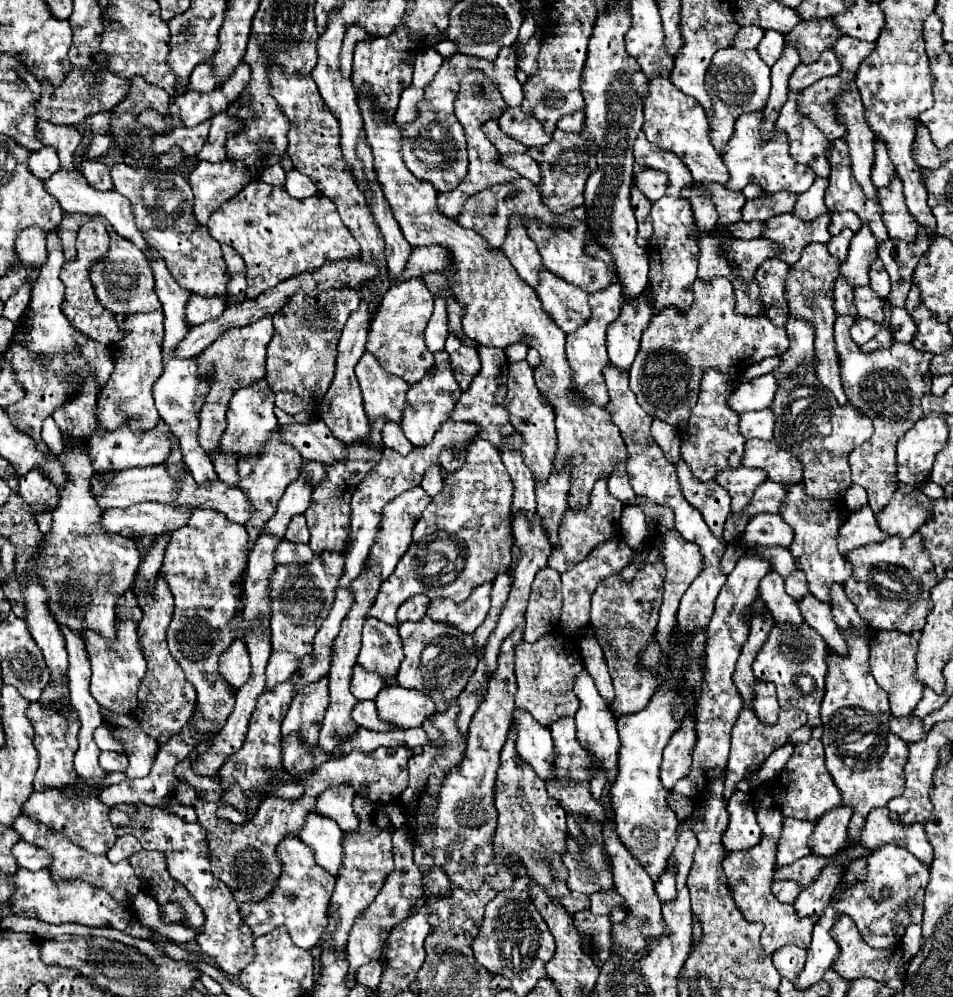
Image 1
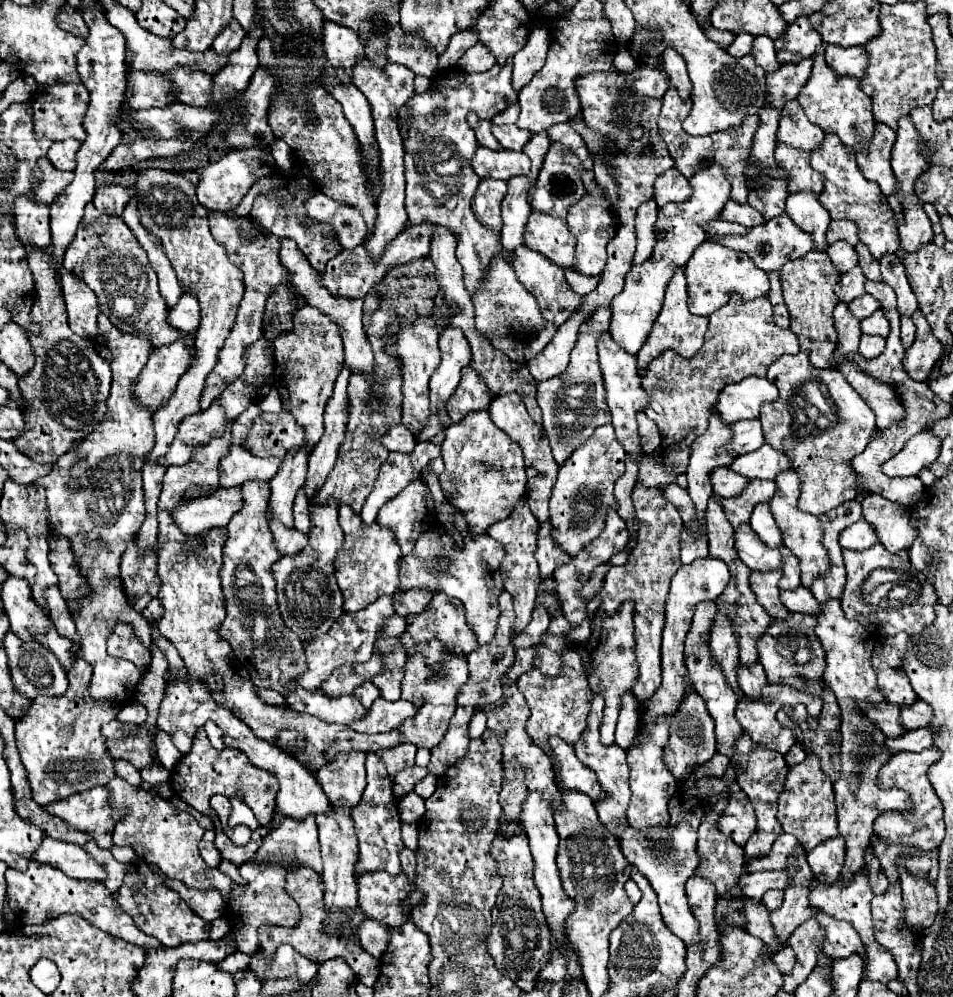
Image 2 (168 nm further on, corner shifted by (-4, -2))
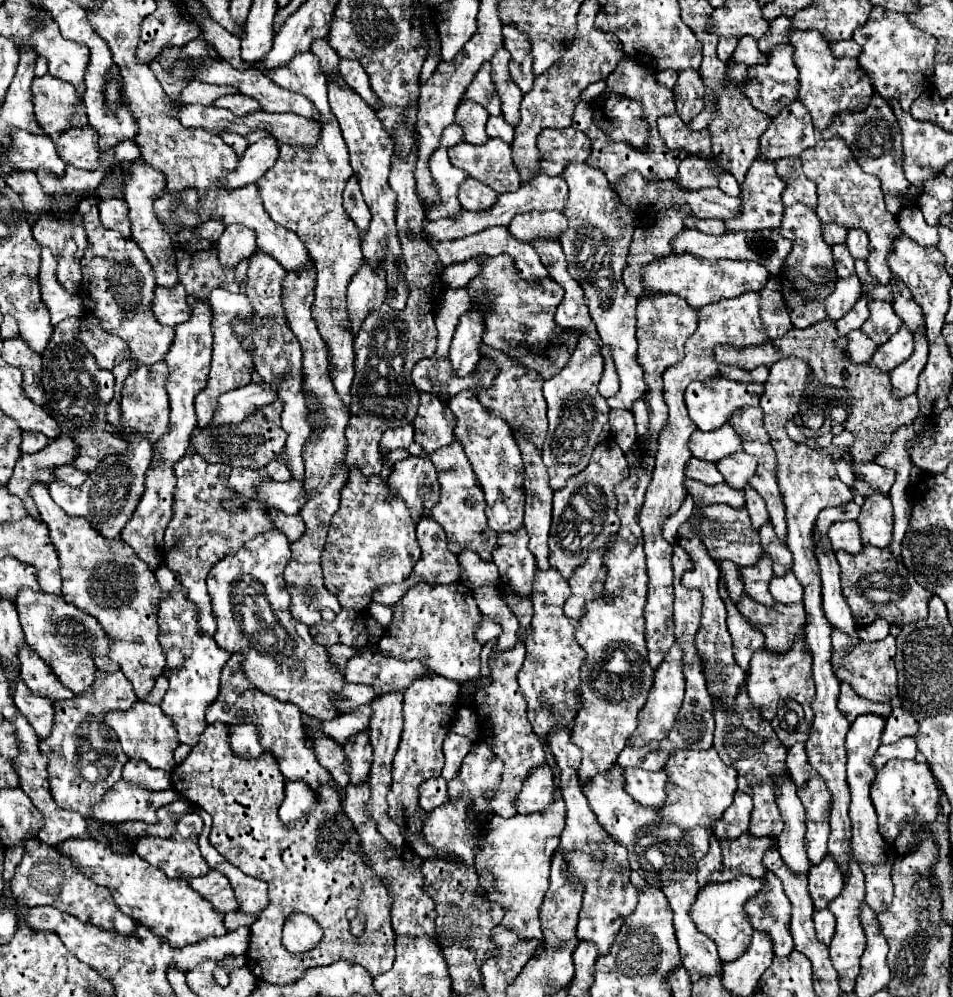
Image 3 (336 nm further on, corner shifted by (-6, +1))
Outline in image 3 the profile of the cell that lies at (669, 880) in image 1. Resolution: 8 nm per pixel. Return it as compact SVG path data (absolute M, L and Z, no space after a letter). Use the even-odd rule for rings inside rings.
M713 747L707 751L675 751L671 753L665 771L671 775L671 783L667 783L667 803L659 811L639 807L639 803L623 791L623 769L619 769L619 775L595 775L587 783L581 783L581 787L599 823L613 839L617 839L617 843L627 847L631 869L637 871L649 885L659 887L665 893L673 911L683 967L691 981L695 981L719 971L721 959L715 943L695 927L689 913L699 893L699 887L695 887L697 863L709 851L713 823L733 803L737 771L735 767L725 765Z

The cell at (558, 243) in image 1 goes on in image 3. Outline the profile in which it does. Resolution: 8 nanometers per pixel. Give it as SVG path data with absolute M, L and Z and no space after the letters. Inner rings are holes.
M529 211L515 215L509 223L509 231L523 243L533 243L535 239L561 239L567 231L567 217L561 211Z

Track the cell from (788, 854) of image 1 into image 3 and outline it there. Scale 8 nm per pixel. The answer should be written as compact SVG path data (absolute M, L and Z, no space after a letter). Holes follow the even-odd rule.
M749 833L741 835L739 839L723 839L723 871L719 871L719 879L715 879L715 883L731 881L741 873L751 877L763 877L767 873L763 865L763 855L775 845L777 841L771 837L755 839Z

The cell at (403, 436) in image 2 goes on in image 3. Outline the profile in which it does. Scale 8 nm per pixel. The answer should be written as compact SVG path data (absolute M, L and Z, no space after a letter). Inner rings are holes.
M405 425L405 427L387 429L387 431L383 433L383 437L381 437L381 443L379 443L379 445L381 445L385 451L399 449L399 447L407 449L407 447L413 443L413 435L415 435L413 425Z

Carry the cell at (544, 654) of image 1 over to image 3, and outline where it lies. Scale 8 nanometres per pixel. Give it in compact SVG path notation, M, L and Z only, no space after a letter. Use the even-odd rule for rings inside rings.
M567 727L553 729L545 735L545 743L549 745L555 763L559 767L559 789L563 795L563 801L567 805L567 817L565 817L565 829L561 833L559 849L563 853L563 859L567 863L569 873L569 885L583 887L583 907L579 911L579 925L577 925L577 937L581 941L591 941L597 947L599 955L607 955L619 927L623 925L625 917L629 917L637 907L637 889L629 881L629 859L627 849L621 847L607 831L601 827L601 823L595 819L595 813L591 811L587 797L583 795L579 787L577 769L581 763L581 749L571 743L571 731Z

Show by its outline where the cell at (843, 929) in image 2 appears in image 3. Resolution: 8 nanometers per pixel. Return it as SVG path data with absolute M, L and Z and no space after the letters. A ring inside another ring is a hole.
M829 909L815 911L813 921L815 921L817 939L819 939L821 943L829 945L829 943L831 943L831 939L833 939L833 933L835 933L835 915L833 915Z

